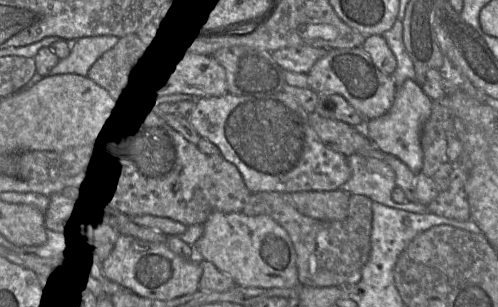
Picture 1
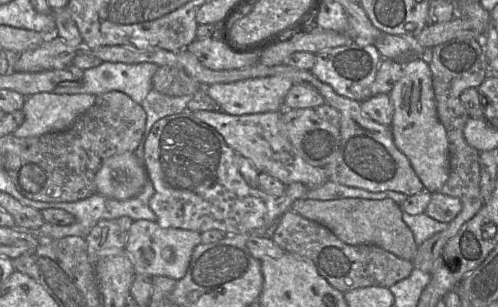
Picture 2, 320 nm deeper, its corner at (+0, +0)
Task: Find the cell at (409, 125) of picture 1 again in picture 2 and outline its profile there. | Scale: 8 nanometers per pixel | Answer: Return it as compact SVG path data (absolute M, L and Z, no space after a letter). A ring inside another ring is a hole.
M419 57L403 63L402 77L389 93L394 113L390 124L395 145L409 159L424 189L439 191L449 178L448 138L444 125L438 118L432 74L428 64Z

